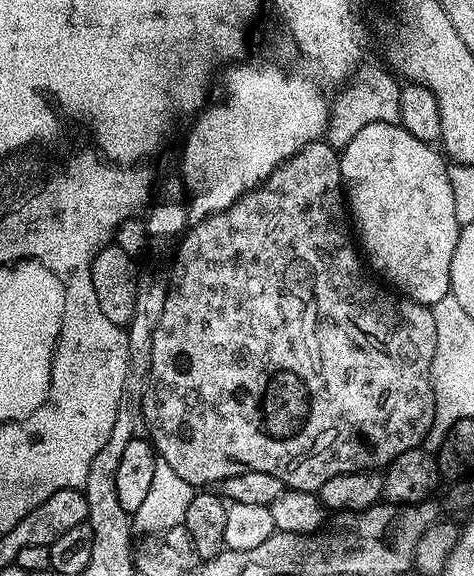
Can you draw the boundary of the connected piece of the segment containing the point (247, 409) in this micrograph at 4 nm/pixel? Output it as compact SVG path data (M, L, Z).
M314 140L309 146L305 146L297 154L293 154L280 168L273 170L273 174L269 174L265 183L254 188L252 192L245 193L236 204L229 206L224 212L204 216L198 222L192 223L183 232L178 241L178 246L179 253L175 256L175 265L170 265L169 268L171 285L169 286L169 294L165 298L165 310L161 310L161 322L157 322L157 330L153 330L151 369L147 375L147 388L143 392L142 423L145 425L145 432L147 428L148 433L146 432L146 435L154 444L158 459L169 465L180 478L185 478L185 482L189 482L192 486L215 486L233 474L241 474L249 470L261 470L261 474L273 474L277 478L281 478L288 489L318 490L321 486L325 486L325 482L330 476L340 476L346 472L369 472L386 469L387 465L393 463L401 454L422 445L423 439L426 438L430 427L433 426L434 420L434 388L431 385L431 367L433 366L434 351L437 350L437 327L434 322L434 314L428 305L418 304L416 300L408 300L406 296L388 290L378 279L375 279L376 281L370 280L363 273L365 264L361 259L360 249L349 231L349 212L345 207L345 185L341 178L339 152L332 148L330 143Z

